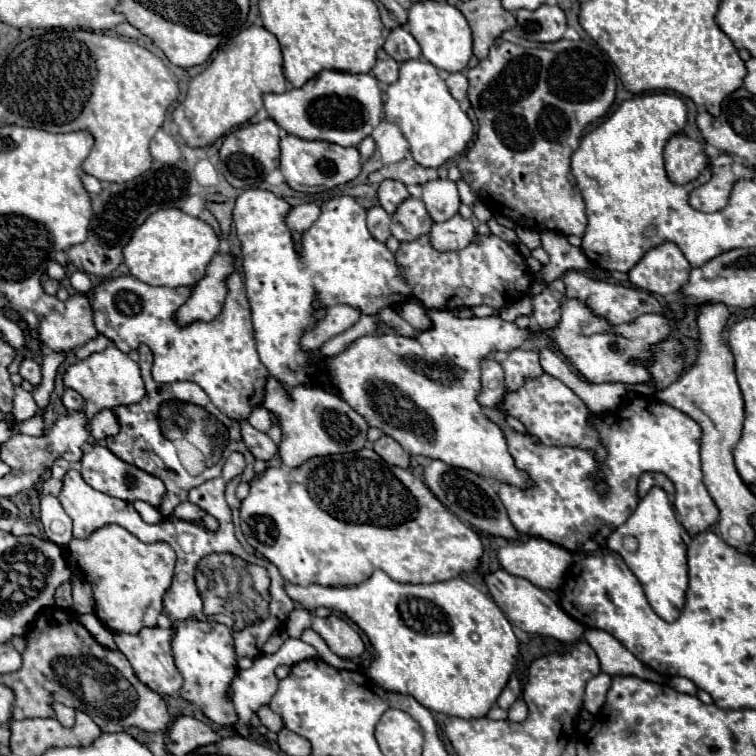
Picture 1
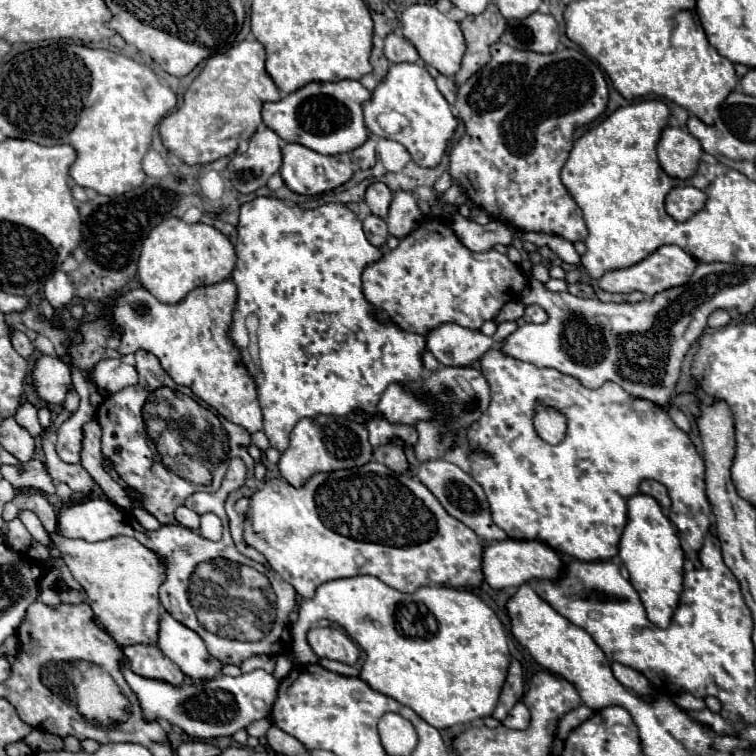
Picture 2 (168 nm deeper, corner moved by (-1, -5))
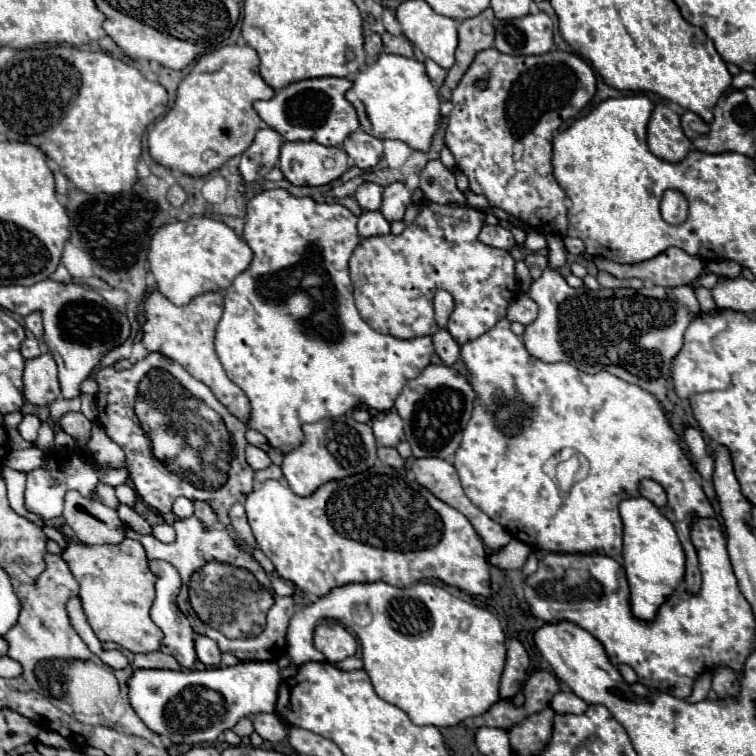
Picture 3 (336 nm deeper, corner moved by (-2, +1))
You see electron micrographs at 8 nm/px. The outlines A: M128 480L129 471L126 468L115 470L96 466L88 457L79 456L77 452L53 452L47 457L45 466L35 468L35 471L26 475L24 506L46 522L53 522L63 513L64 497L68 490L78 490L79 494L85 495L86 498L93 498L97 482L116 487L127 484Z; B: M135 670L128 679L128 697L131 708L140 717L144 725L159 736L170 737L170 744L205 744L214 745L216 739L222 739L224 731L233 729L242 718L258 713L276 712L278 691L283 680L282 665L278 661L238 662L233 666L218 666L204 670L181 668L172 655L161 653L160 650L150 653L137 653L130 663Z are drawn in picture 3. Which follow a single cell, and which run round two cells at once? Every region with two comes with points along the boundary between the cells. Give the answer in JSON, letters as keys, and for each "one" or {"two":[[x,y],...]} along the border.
{"A":"one","B":{"two":[[135,669],[158,668],[181,669]]}}

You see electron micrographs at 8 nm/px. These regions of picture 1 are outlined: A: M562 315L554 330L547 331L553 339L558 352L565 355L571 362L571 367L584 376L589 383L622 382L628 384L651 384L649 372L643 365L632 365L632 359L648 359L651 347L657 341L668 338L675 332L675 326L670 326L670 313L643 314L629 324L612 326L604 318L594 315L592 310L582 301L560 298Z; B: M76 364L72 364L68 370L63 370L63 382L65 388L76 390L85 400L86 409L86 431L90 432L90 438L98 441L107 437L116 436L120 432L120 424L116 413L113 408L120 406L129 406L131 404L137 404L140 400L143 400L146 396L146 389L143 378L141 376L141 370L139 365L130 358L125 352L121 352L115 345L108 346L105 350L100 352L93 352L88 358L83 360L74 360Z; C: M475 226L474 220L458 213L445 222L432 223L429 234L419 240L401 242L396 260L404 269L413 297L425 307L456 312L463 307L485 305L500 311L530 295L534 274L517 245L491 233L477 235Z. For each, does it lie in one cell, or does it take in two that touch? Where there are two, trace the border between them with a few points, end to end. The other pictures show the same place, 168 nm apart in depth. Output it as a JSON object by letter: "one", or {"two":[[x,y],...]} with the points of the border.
{"A":"one","B":{"two":[[112,409],[107,408],[100,411],[91,420],[90,431]]},"C":{"two":[[427,234],[428,242],[440,251],[452,251],[464,247],[476,234]]}}

